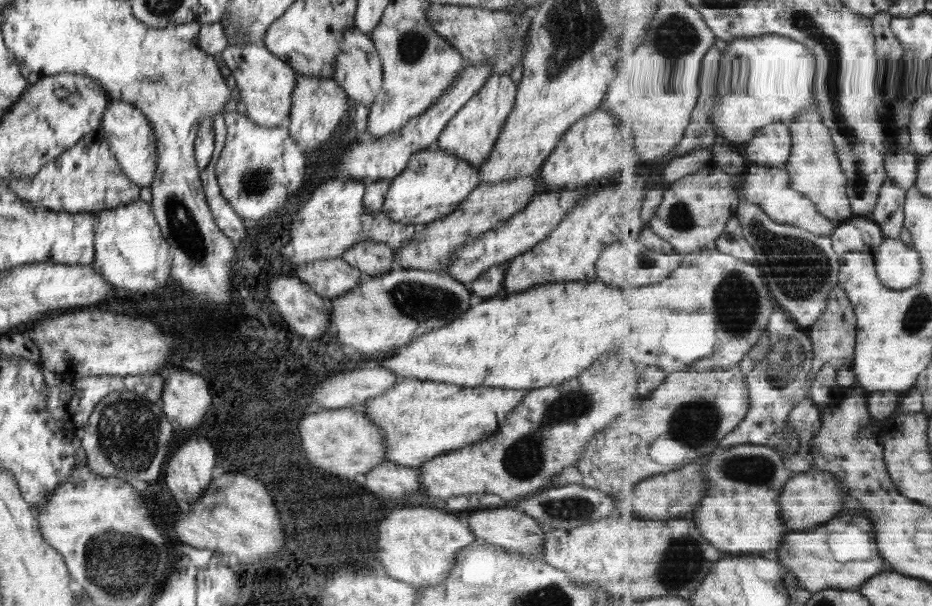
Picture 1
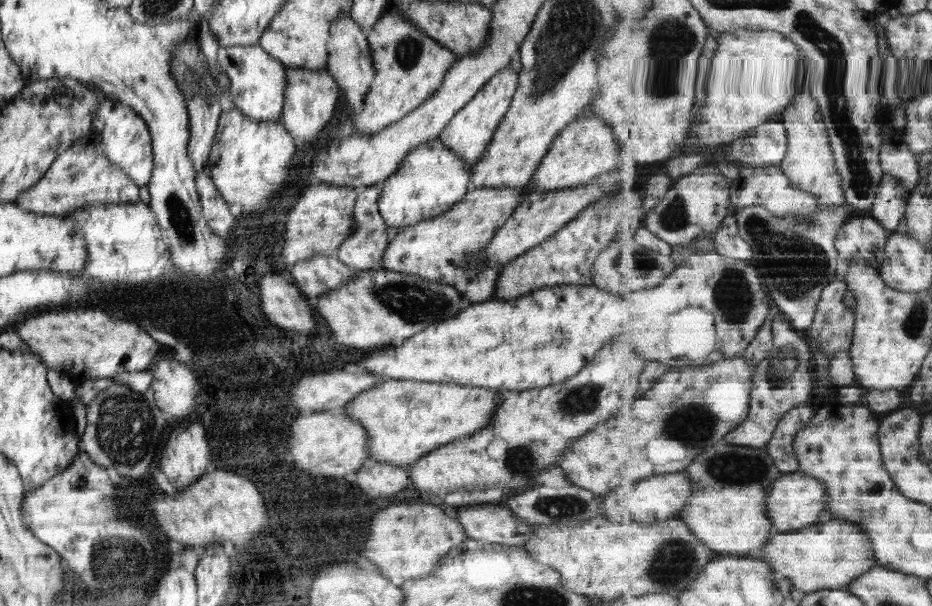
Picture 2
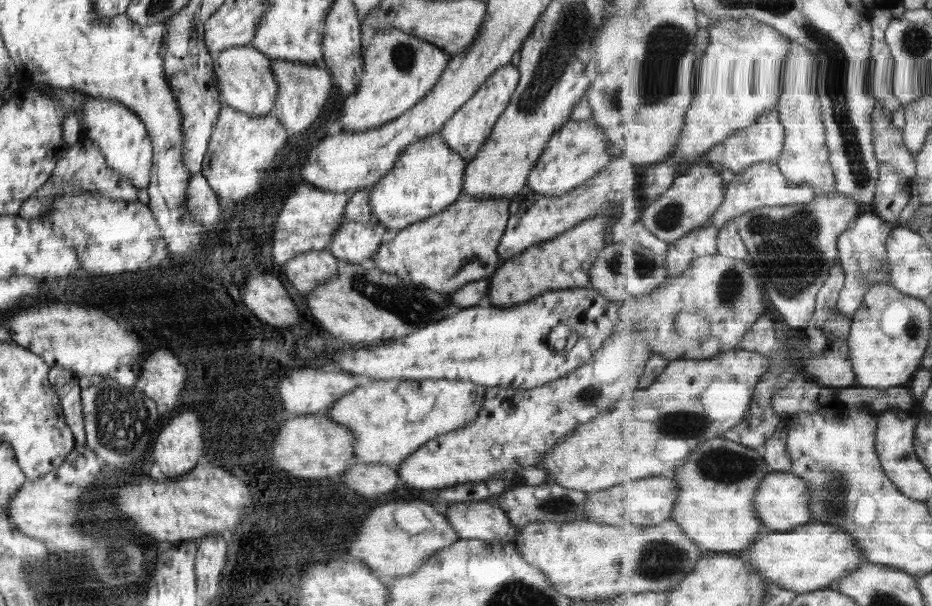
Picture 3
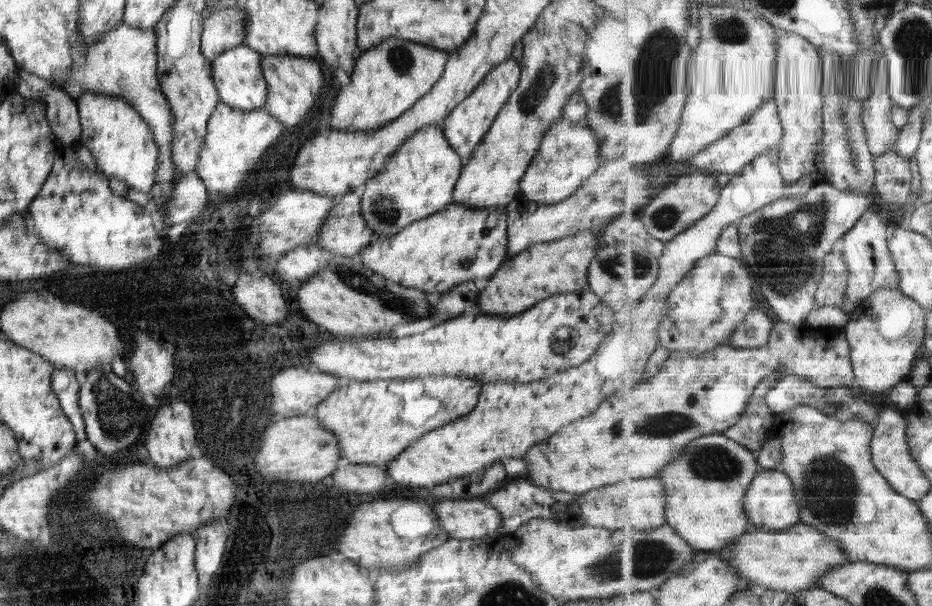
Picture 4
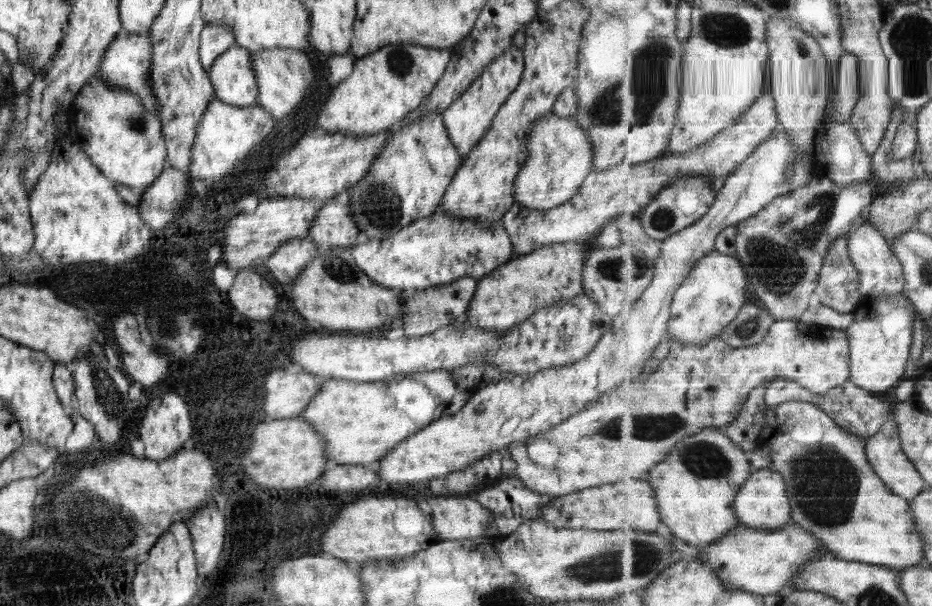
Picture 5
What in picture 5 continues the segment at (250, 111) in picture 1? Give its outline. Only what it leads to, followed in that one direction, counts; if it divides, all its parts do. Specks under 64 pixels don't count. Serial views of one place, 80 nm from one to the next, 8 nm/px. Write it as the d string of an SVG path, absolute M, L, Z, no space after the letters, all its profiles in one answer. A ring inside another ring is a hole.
M231 46L215 58L207 71L214 98L236 108L255 104L258 90L250 51Z

